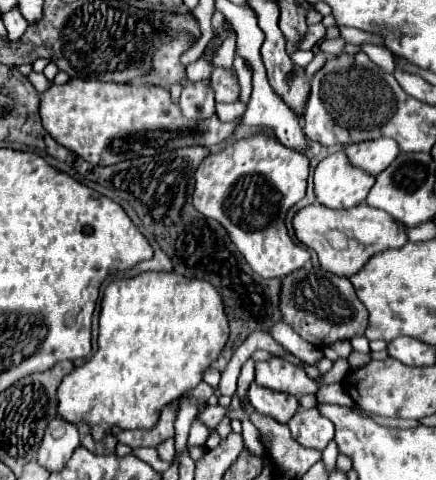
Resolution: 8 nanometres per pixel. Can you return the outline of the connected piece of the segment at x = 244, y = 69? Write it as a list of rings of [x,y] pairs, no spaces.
[[[235,57],[235,63],[233,63],[237,75],[239,75],[239,81],[241,81],[241,101],[247,103],[249,101],[249,95],[251,95],[251,65],[249,61],[245,61],[243,57]]]

